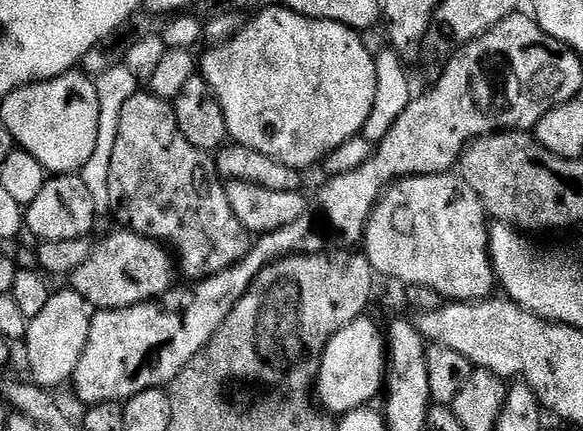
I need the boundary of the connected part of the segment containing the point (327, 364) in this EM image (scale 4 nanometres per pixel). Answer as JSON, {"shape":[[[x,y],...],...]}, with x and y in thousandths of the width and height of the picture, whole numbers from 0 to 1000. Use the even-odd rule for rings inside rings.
{"shape":[[[616,740],[597,749],[563,796],[545,863],[542,921],[551,947],[573,963],[588,963],[621,942],[633,942],[640,921],[657,910],[659,868],[666,856],[666,791],[642,745]]]}

